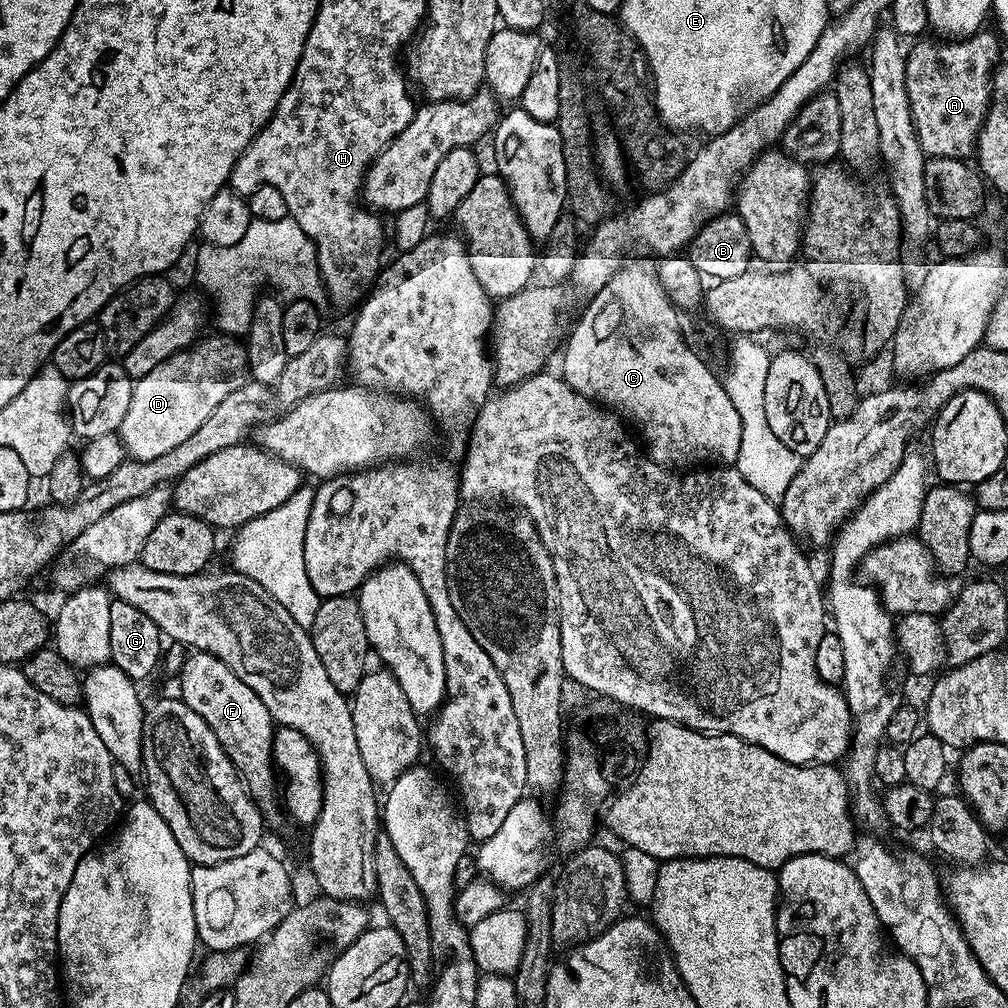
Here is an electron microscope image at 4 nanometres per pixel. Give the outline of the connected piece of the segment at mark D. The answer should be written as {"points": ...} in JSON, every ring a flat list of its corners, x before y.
{"points":[[215,335,209,340,201,339,183,352,176,352,169,360,163,360,158,366,154,366,150,374,133,383,130,410,126,410,126,418,122,418,122,426,118,433,124,444,124,451,131,459,149,460,174,450,174,446,186,442,186,438,190,438,190,434,194,434,194,430,198,430,198,426,202,426,202,422,210,418,210,413,217,406,222,406,223,400,229,394,234,394,238,386,245,384,249,375,245,345,239,339]]}

